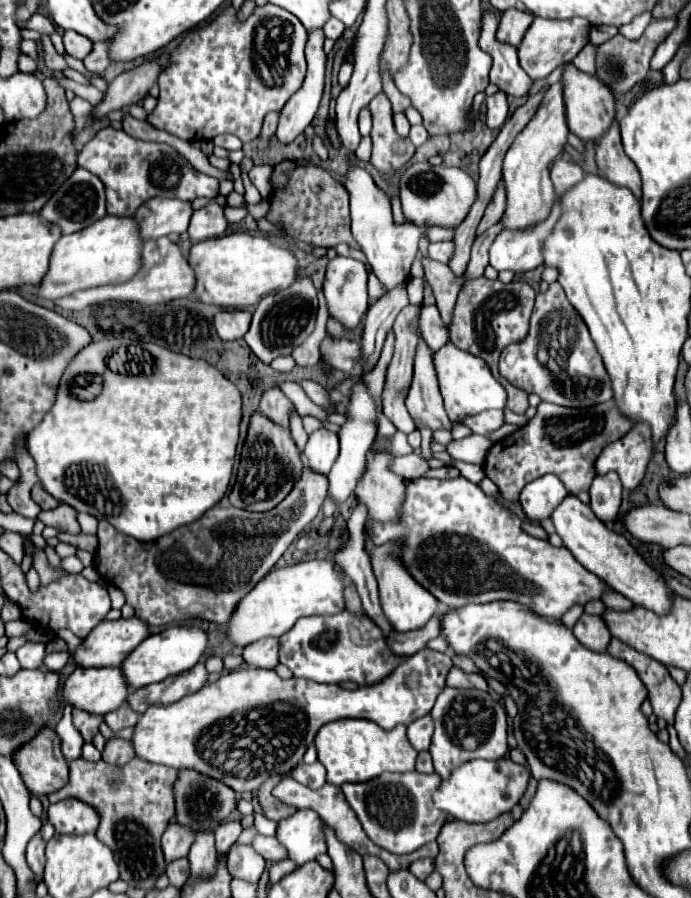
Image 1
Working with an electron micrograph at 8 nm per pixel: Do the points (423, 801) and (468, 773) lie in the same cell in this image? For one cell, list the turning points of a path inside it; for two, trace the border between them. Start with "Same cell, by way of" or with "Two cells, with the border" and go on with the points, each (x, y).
Two cells, with the border (441, 780), (441, 787), (438, 789), (437, 793), (434, 793), (433, 796), (434, 805), (438, 809), (446, 811), (446, 813), (449, 815)

